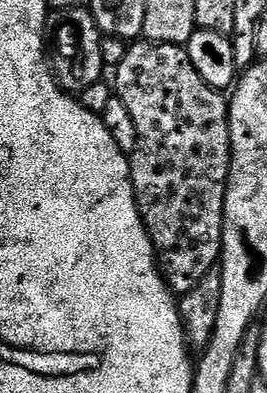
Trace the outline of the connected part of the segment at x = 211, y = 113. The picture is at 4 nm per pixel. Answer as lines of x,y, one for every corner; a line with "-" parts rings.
138,39
129,45
127,56
123,63
115,70
117,85
115,81
115,96
121,100
123,107
131,111
131,119
135,119
135,131
137,142
135,151
129,157
129,170
133,180
133,193
137,197
137,210
141,212
141,218
145,229
149,232
149,238
153,244
153,252
157,258
157,264
166,285
173,290
174,294
184,295
207,275
209,269
214,268
221,259
221,244
223,243
223,207
225,206
225,188
229,182
229,164
231,163
231,135
229,134
229,102
218,90
203,83
199,71
195,71
195,63
191,63
191,55
188,48
183,45
172,45
171,43
155,43

